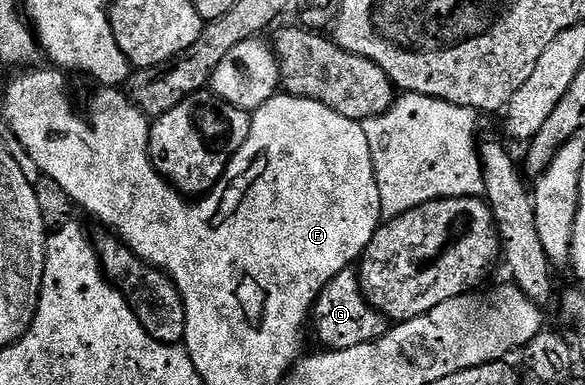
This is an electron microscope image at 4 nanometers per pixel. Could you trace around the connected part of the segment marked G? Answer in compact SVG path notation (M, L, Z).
M350 266L343 269L319 295L313 304L311 313L311 328L317 331L317 336L322 340L324 347L329 350L363 346L383 338L390 330L391 322L381 312L377 312L365 301L361 292L361 281L356 267Z

